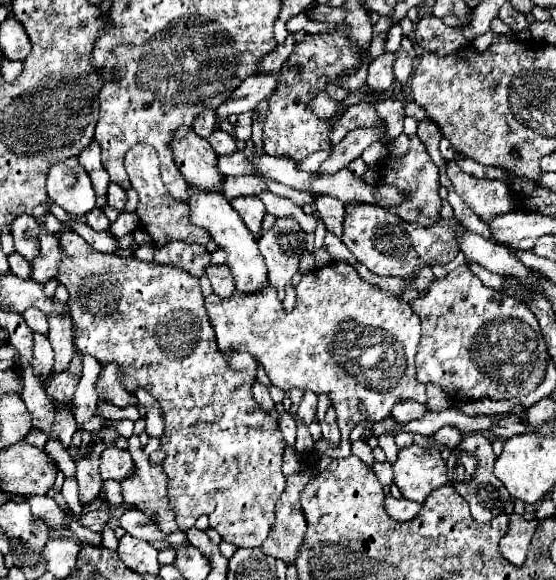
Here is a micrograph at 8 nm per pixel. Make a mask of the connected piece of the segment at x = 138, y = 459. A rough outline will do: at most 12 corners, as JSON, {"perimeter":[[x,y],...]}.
{"perimeter":[[139,437],[127,439],[133,475],[121,481],[123,501],[155,515],[163,533],[177,531],[167,479]]}

